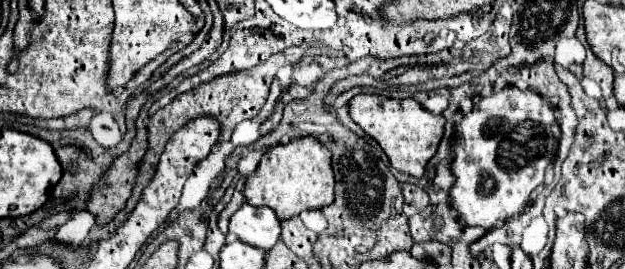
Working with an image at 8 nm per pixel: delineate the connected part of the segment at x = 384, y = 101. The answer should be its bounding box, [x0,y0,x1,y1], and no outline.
[350,95,444,177]

